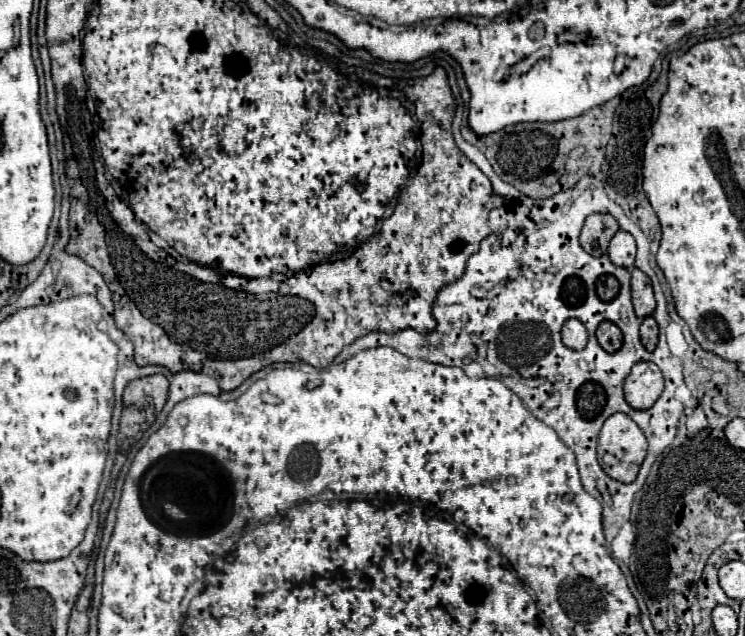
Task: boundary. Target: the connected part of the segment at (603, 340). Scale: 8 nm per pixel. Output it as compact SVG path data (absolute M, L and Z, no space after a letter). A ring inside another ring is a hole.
M601 322L597 328L597 340L599 340L603 350L617 352L623 344L623 334L613 322Z

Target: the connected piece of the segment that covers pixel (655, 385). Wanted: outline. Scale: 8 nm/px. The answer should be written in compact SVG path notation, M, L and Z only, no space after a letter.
M637 362L625 378L625 400L635 410L647 410L663 392L663 374L653 362Z

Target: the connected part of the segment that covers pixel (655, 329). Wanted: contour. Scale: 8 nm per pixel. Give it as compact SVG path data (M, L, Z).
M647 316L647 318L643 320L643 324L641 324L641 342L643 342L643 346L645 346L649 352L655 350L655 346L657 346L657 336L659 336L659 326L657 326L657 322L655 322L653 316Z

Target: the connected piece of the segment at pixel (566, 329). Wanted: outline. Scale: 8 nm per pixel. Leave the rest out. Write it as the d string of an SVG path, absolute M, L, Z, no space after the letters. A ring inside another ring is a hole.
M571 318L563 324L561 336L563 336L563 344L569 346L571 350L583 350L587 344L587 330L577 318Z

